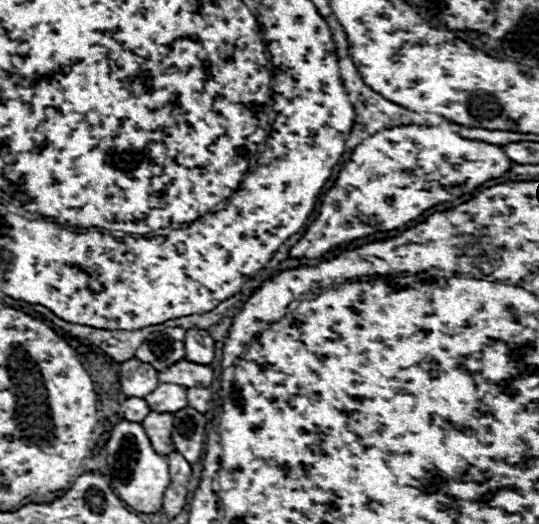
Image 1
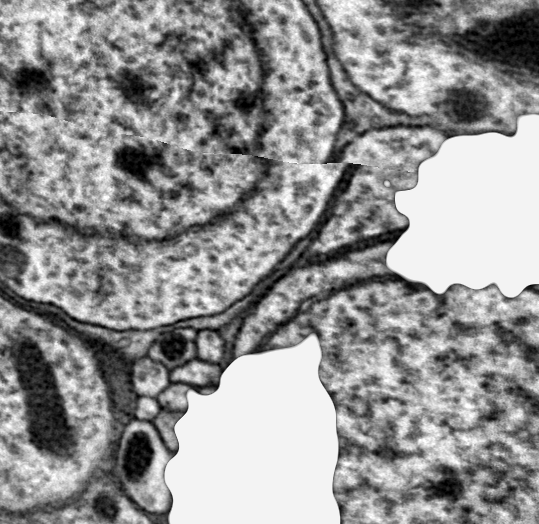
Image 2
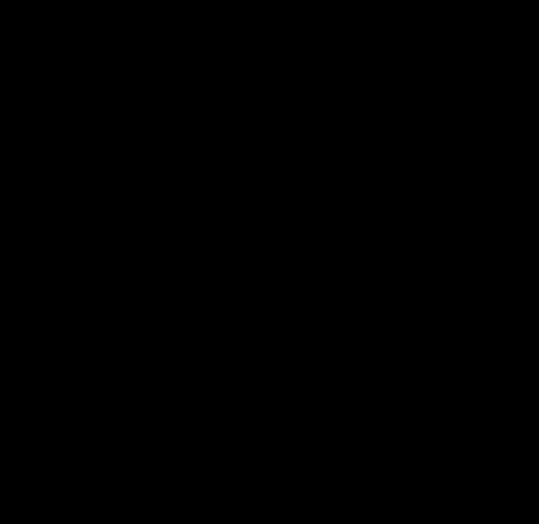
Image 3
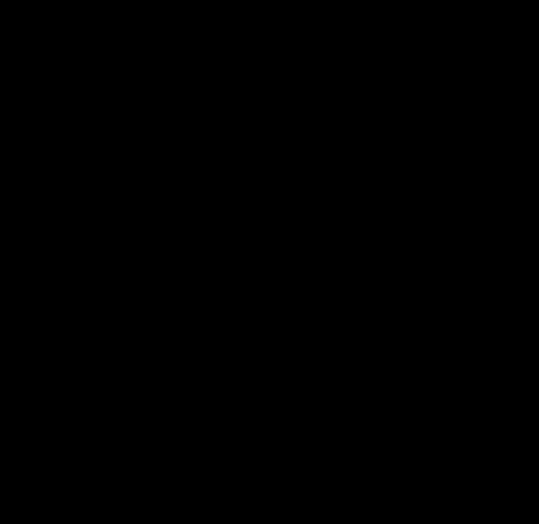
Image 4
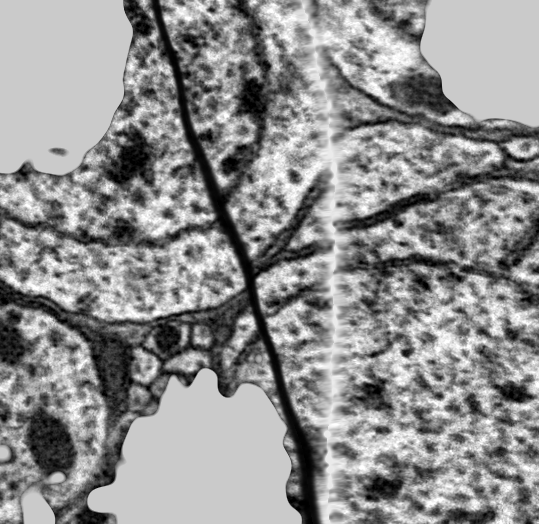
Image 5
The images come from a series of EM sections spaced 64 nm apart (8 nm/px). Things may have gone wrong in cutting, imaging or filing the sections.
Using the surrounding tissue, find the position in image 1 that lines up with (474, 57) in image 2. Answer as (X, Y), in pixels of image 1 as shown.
(485, 58)

